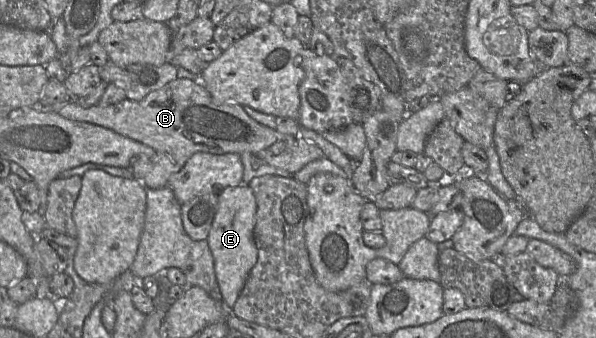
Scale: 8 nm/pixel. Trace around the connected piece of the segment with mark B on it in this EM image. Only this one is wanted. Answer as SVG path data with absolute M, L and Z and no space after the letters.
M177 78L161 89L150 92L141 100L126 98L117 104L106 107L94 105L83 108L73 99L67 103L58 103L50 107L44 107L38 102L32 108L37 111L55 112L69 120L102 126L152 148L154 150L153 156L139 155L134 157L129 166L134 178L142 182L144 187L150 189L168 186L170 176L180 171L188 159L197 152L217 155L249 152L262 158L270 166L283 169L291 174L298 172L308 163L325 157L323 151L317 145L307 141L300 134L283 134L276 129L262 125L252 119L241 105L216 104L200 81L195 82L189 79Z

